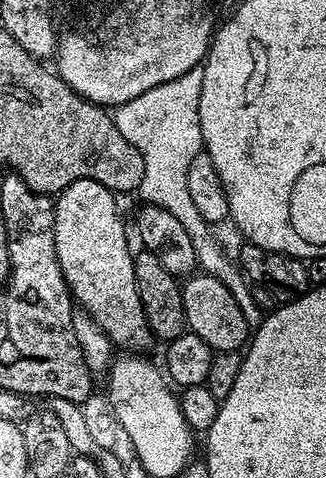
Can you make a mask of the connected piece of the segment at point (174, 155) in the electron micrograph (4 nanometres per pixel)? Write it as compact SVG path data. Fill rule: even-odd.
M202 67L194 68L181 74L181 78L173 78L173 82L165 82L161 86L153 86L153 90L145 90L145 94L137 94L137 98L120 104L118 108L114 109L115 125L117 130L121 130L121 134L125 134L125 138L130 144L137 146L137 150L141 150L141 158L145 160L145 172L137 189L138 195L143 195L142 199L148 204L161 206L161 210L169 210L169 214L173 214L173 218L177 218L177 222L181 222L181 226L185 226L189 239L193 241L198 267L206 275L220 280L229 290L229 294L233 294L233 298L237 298L237 306L241 306L241 314L245 314L245 322L248 326L258 326L263 323L265 312L264 309L257 306L257 302L253 302L252 285L243 272L238 269L238 265L232 260L232 257L230 260L223 253L222 248L215 241L214 234L211 233L214 232L212 225L208 224L205 218L201 218L201 210L197 210L193 198L189 198L189 162L193 162L193 158L197 158L197 154L204 151L201 118L199 117L202 77Z

